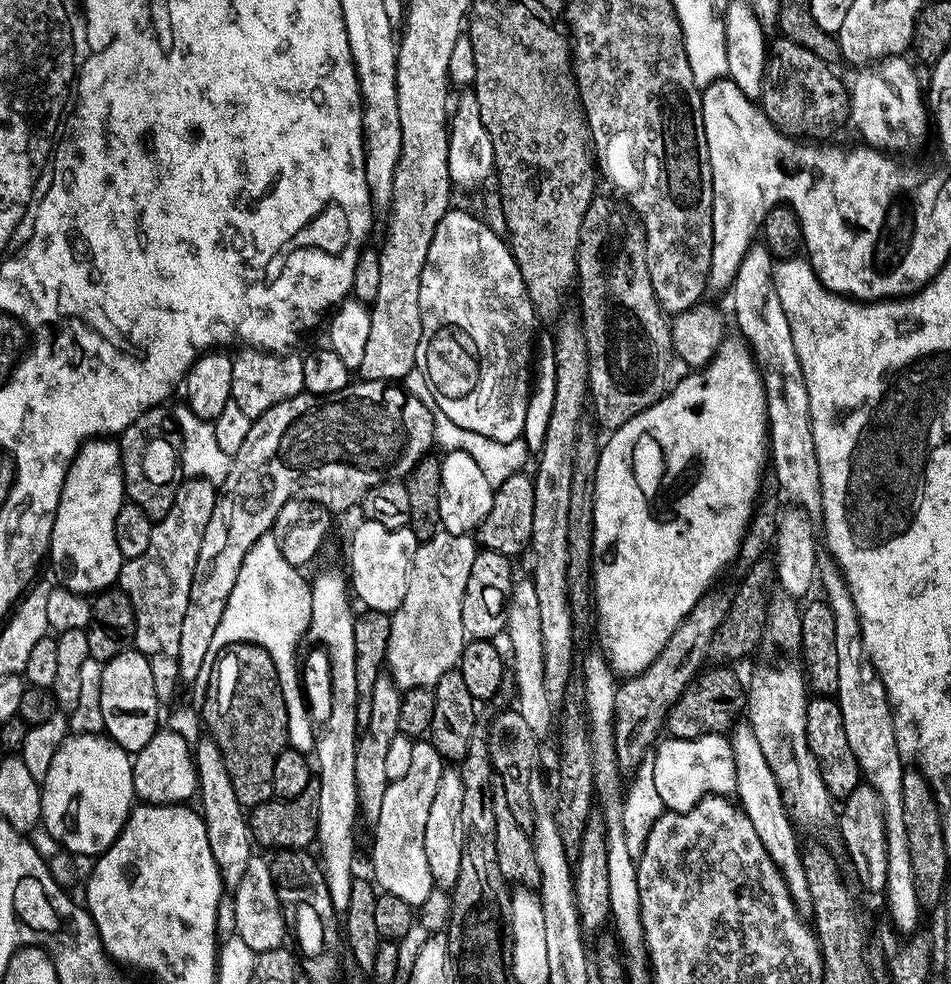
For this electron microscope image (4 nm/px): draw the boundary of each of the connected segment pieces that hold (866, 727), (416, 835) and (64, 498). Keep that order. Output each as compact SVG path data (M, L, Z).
M817 559L816 570L819 587L820 584L824 587L823 599L827 600L834 614L834 646L838 650L838 690L834 693L834 698L842 710L842 723L850 742L850 750L854 750L854 758L858 758L861 773L866 777L867 783L872 785L884 807L886 886L882 896L883 899L888 899L888 916L893 924L891 927L897 933L912 934L917 931L922 909L914 890L910 842L906 842L906 817L902 815L902 778L906 764L900 758L898 742L894 738L892 707L888 701L886 686L872 661L868 659L868 653L864 651L860 615L847 584L838 575L831 559Z
M417 739L410 758L410 770L403 778L389 783L386 798L382 798L380 821L374 826L376 841L372 844L371 875L384 892L394 894L394 898L402 898L402 902L413 906L426 902L434 890L430 866L426 862L424 835L430 802L434 802L438 780L442 778L445 767L440 751L427 739Z
M112 438L87 441L68 468L52 527L52 541L48 544L52 568L63 587L85 594L99 594L119 581L122 557L114 538L114 518L118 518L118 510L125 502L124 467L120 461L119 443Z

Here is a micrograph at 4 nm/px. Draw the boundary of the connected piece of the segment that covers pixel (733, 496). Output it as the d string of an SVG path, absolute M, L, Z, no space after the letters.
M725 338L715 358L699 370L692 370L678 386L665 391L657 404L652 404L642 414L630 418L626 426L615 429L607 441L603 441L598 458L598 478L594 486L594 534L592 535L592 564L590 588L594 593L594 612L600 623L600 644L602 655L613 672L627 678L644 672L666 646L674 630L690 614L691 608L713 587L712 579L723 570L724 564L737 559L740 544L749 532L753 515L761 499L760 475L766 472L766 461L770 456L768 443L768 407L764 380L756 366L756 357L743 339Z

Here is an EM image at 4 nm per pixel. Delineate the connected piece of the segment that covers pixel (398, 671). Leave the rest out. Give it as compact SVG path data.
M443 530L417 543L412 554L406 598L402 598L395 612L391 613L386 668L397 688L407 690L435 686L442 674L459 665L466 643L462 598L477 551L477 541L471 535L455 536Z

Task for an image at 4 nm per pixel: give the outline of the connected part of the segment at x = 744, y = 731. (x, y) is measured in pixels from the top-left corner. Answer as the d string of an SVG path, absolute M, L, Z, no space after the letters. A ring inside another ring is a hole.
M747 722L737 723L731 729L730 743L736 767L735 795L738 797L738 803L750 818L758 838L762 838L762 846L766 846L766 852L770 854L771 860L782 873L800 915L809 917L813 910L813 898L810 895L810 886L807 885L802 844L796 841L798 832L784 806L780 787L770 770L770 762L766 762L766 757L762 754L762 746L758 746L758 738L754 738L754 730Z

